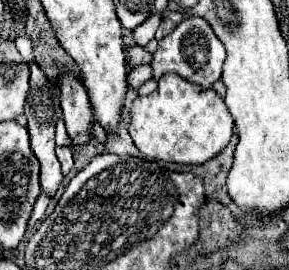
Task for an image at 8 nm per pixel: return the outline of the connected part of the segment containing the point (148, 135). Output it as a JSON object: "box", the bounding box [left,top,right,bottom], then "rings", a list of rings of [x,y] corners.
{"box":[128,74,234,164],"rings":[[[166,74],[152,94],[134,100],[128,132],[144,156],[178,164],[204,164],[228,146],[234,120],[212,88],[200,88],[178,74]]]}

